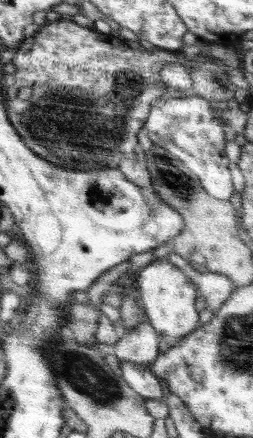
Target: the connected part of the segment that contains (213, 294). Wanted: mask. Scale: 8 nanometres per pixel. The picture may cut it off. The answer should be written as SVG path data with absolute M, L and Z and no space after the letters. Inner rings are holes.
M172 252L167 260L184 272L204 297L206 307L215 312L232 295L235 287L232 280L224 274L207 272L202 274L182 256Z

